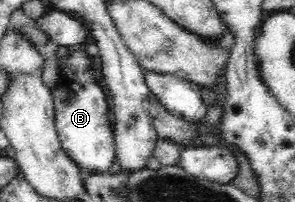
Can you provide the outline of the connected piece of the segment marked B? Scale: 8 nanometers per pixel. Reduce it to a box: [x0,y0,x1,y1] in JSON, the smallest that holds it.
[54,45,116,173]

